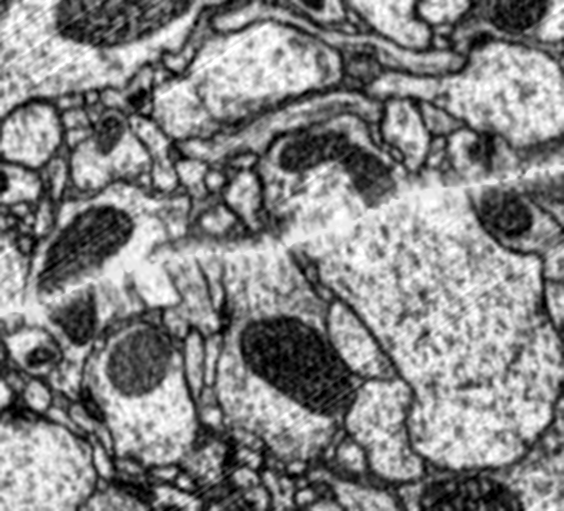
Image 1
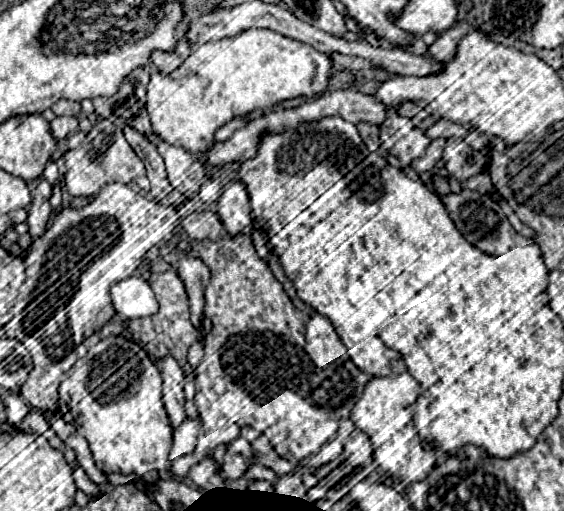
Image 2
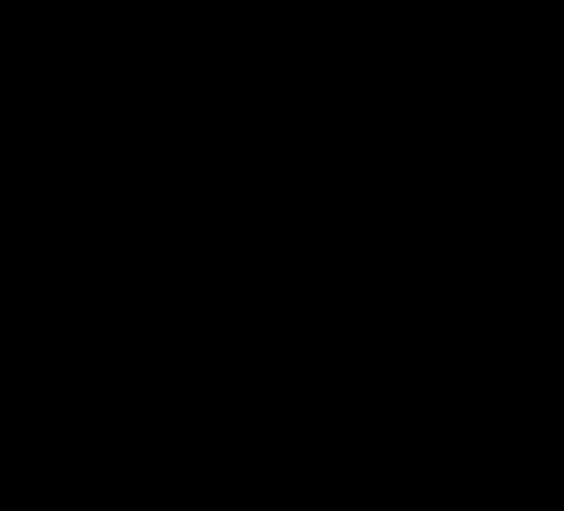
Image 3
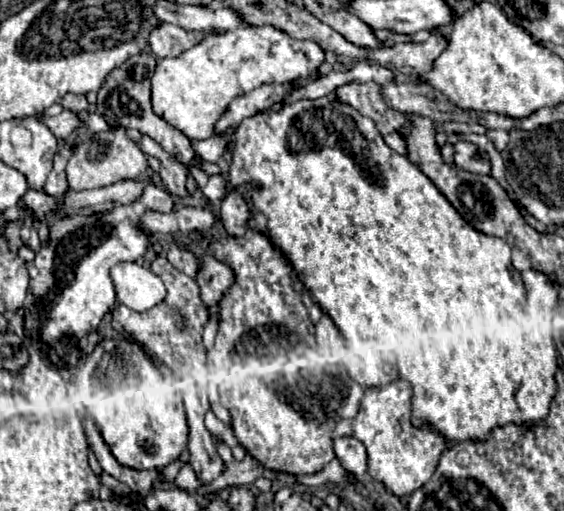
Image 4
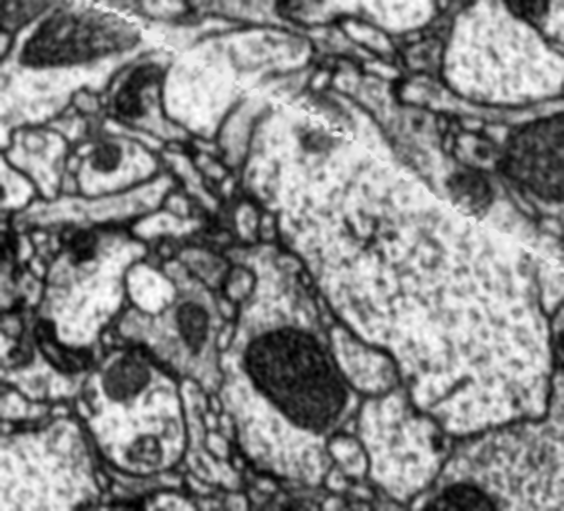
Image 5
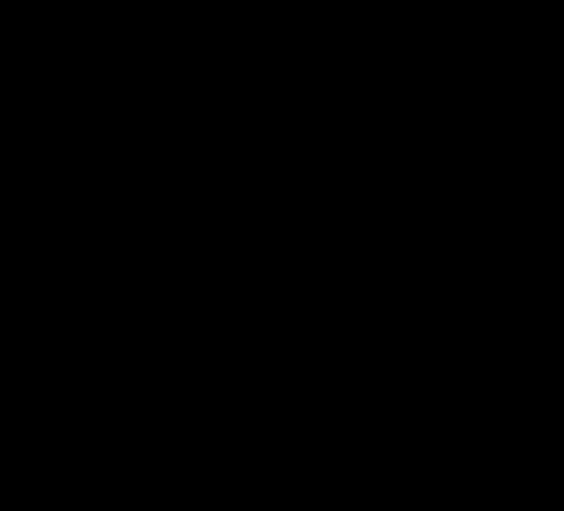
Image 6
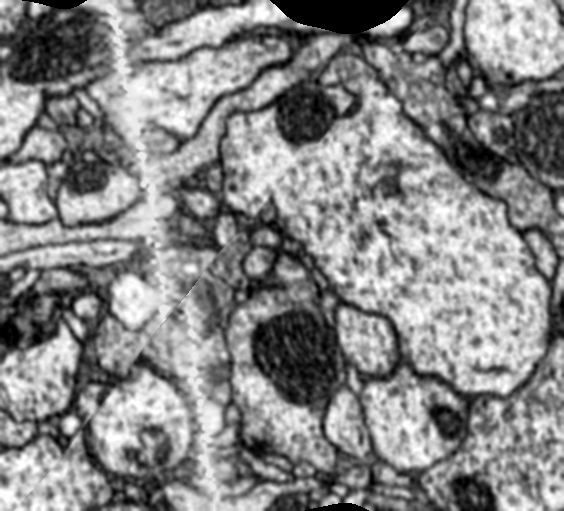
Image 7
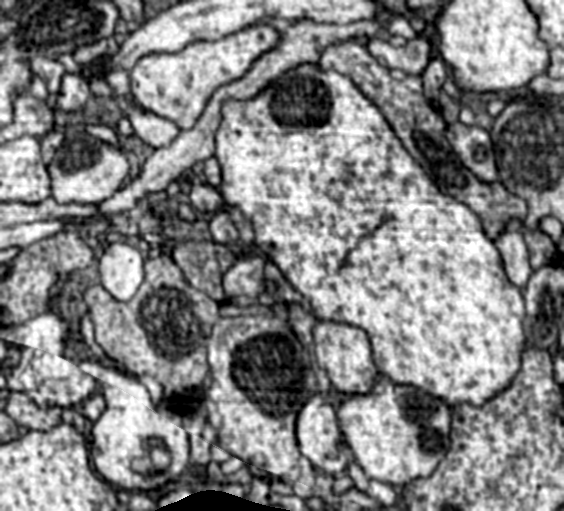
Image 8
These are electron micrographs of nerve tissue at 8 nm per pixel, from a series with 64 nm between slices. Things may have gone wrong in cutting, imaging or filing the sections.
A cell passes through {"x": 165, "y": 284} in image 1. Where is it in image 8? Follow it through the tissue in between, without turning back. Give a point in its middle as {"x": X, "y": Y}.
{"x": 121, "y": 268}

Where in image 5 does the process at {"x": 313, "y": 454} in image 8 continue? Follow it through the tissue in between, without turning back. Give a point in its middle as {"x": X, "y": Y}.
{"x": 350, "y": 459}

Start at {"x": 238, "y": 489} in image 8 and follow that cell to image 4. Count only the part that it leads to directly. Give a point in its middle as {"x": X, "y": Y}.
{"x": 242, "y": 500}

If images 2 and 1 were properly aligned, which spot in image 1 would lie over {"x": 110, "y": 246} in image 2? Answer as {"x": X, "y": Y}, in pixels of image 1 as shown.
{"x": 116, "y": 241}

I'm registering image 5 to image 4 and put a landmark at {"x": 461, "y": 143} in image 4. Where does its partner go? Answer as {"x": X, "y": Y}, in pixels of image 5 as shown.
{"x": 462, "y": 139}

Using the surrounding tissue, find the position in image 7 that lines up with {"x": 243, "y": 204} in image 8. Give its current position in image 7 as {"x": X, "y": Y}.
{"x": 246, "y": 212}

